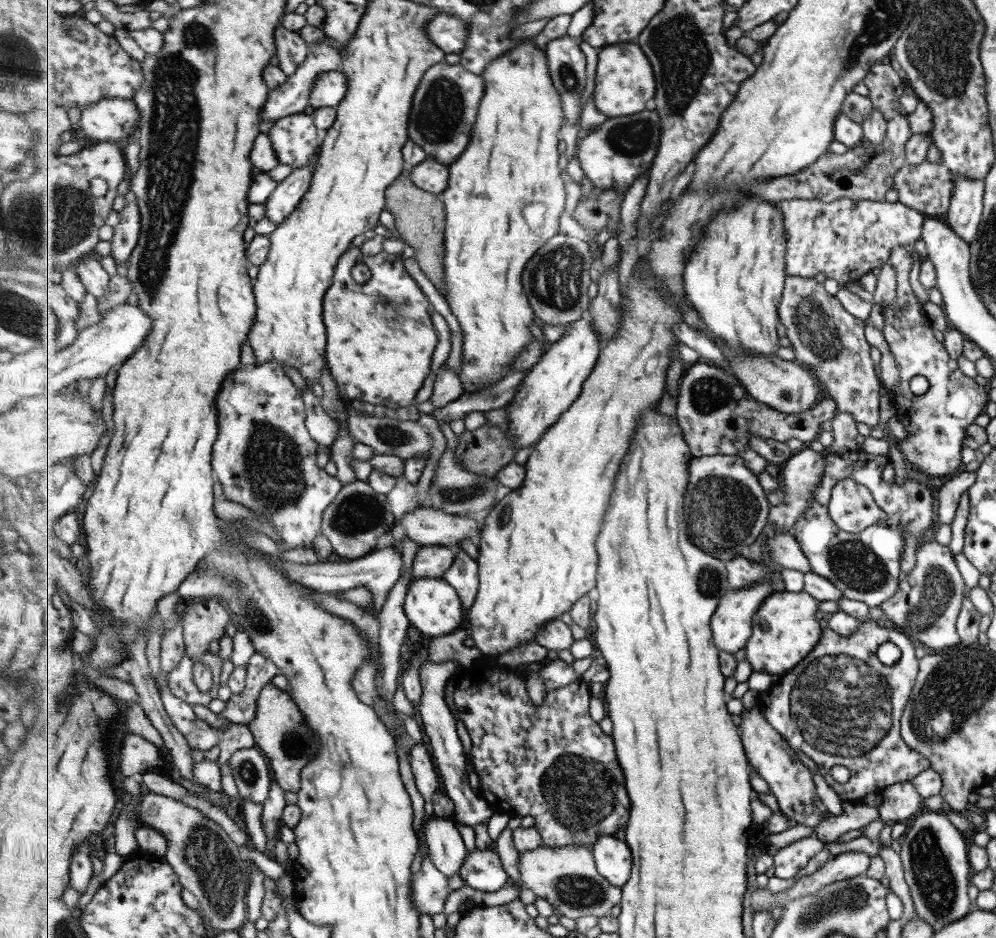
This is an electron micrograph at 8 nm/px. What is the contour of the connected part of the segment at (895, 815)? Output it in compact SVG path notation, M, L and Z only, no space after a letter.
M911 781L890 785L880 790L879 818L883 821L902 821L923 811L924 798Z

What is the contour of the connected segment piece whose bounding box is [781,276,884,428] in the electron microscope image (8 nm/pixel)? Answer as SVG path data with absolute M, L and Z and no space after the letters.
M789 276L781 304L781 322L787 327L787 336L791 339L796 362L813 370L825 394L835 400L837 413L847 412L856 422L864 422L872 428L880 420L878 402L884 388L879 379L877 366L870 357L870 344L864 337L864 321L846 312L840 301L824 290L823 284L819 284L813 278Z

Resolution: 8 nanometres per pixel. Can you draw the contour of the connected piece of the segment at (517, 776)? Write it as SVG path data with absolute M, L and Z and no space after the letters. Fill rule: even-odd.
M485 655L483 660L476 662L469 670L462 669L454 681L451 701L472 738L472 758L474 759L474 767L480 776L481 794L495 810L517 814L520 817L534 817L534 826L543 834L544 846L546 847L572 845L589 845L592 847L603 836L623 834L631 821L633 801L629 795L626 773L617 753L616 738L613 735L606 734L600 723L592 718L590 683L581 679L576 681L576 684L572 683L566 687L549 690L546 702L537 705L529 693L529 685L520 675L516 674L516 669L501 665L495 657Z

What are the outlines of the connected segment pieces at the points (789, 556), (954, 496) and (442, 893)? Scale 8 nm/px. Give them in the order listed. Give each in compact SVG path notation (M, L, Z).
M778 530L776 535L772 535L773 539L770 542L770 551L773 552L774 559L782 567L802 571L803 573L810 572L810 564L804 552L802 544L797 540L795 534Z
M963 471L946 478L946 483L938 489L938 520L951 525L956 518L960 498L976 483L977 471Z
M428 855L413 880L413 900L417 903L417 909L421 914L442 914L446 910L450 892L452 887L448 882L448 875Z

